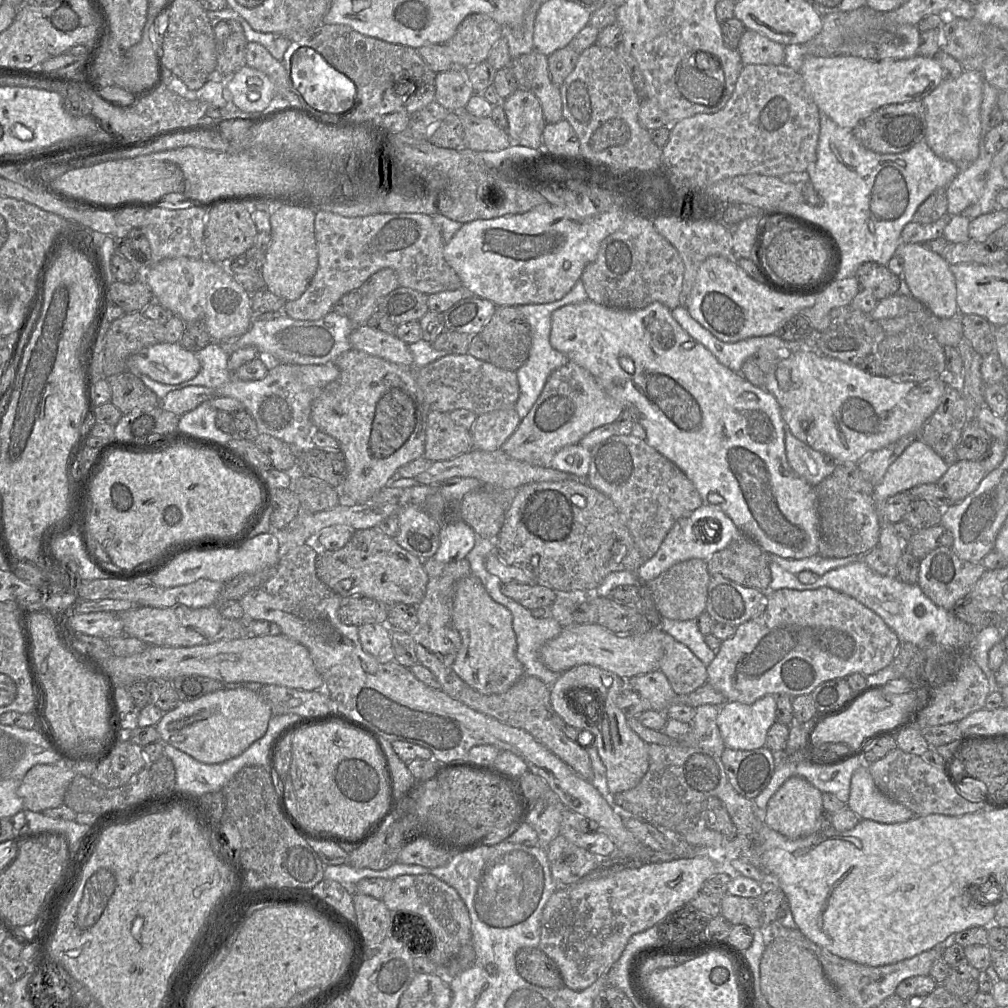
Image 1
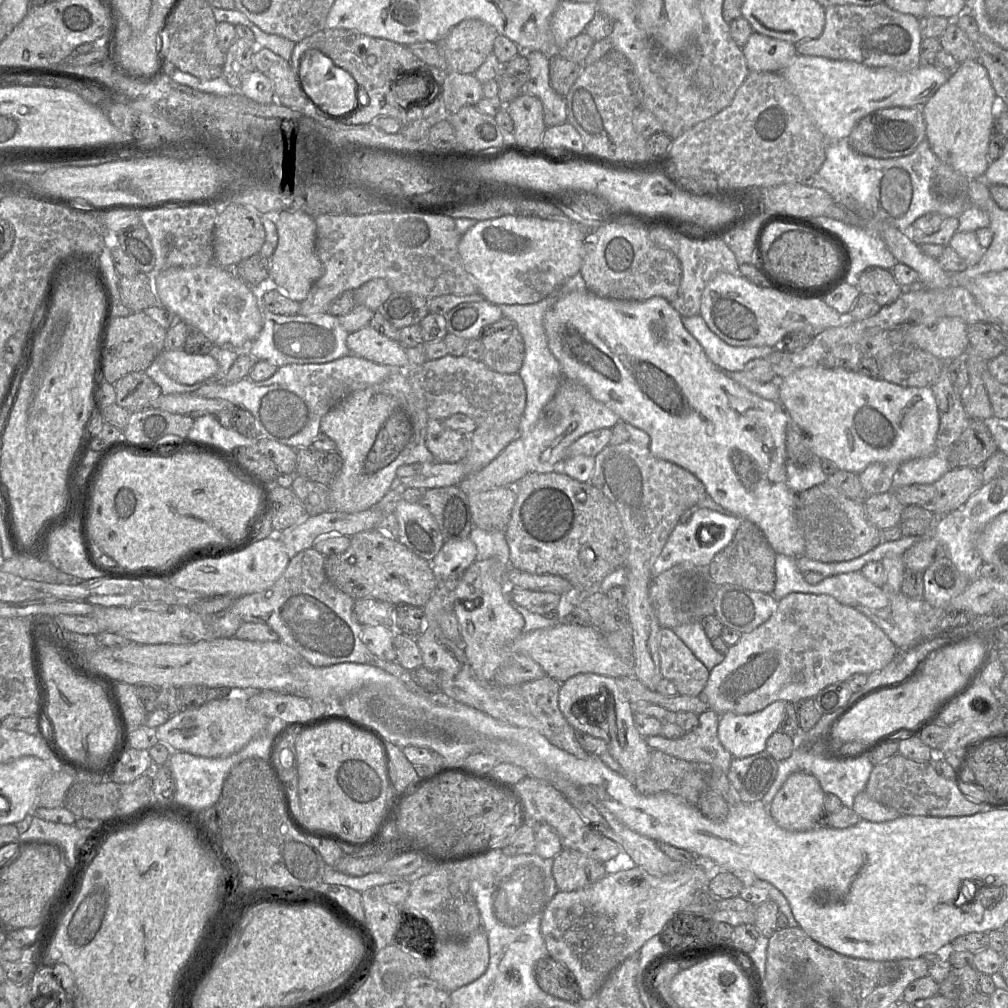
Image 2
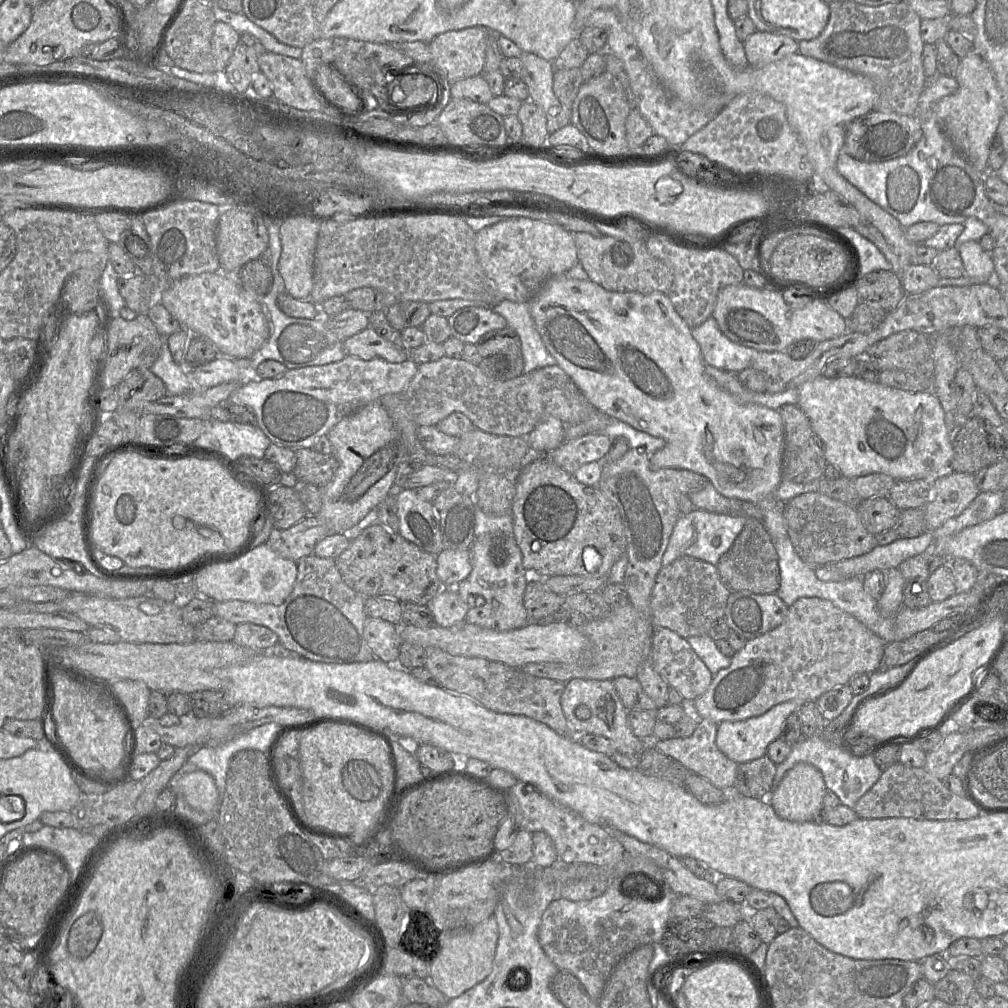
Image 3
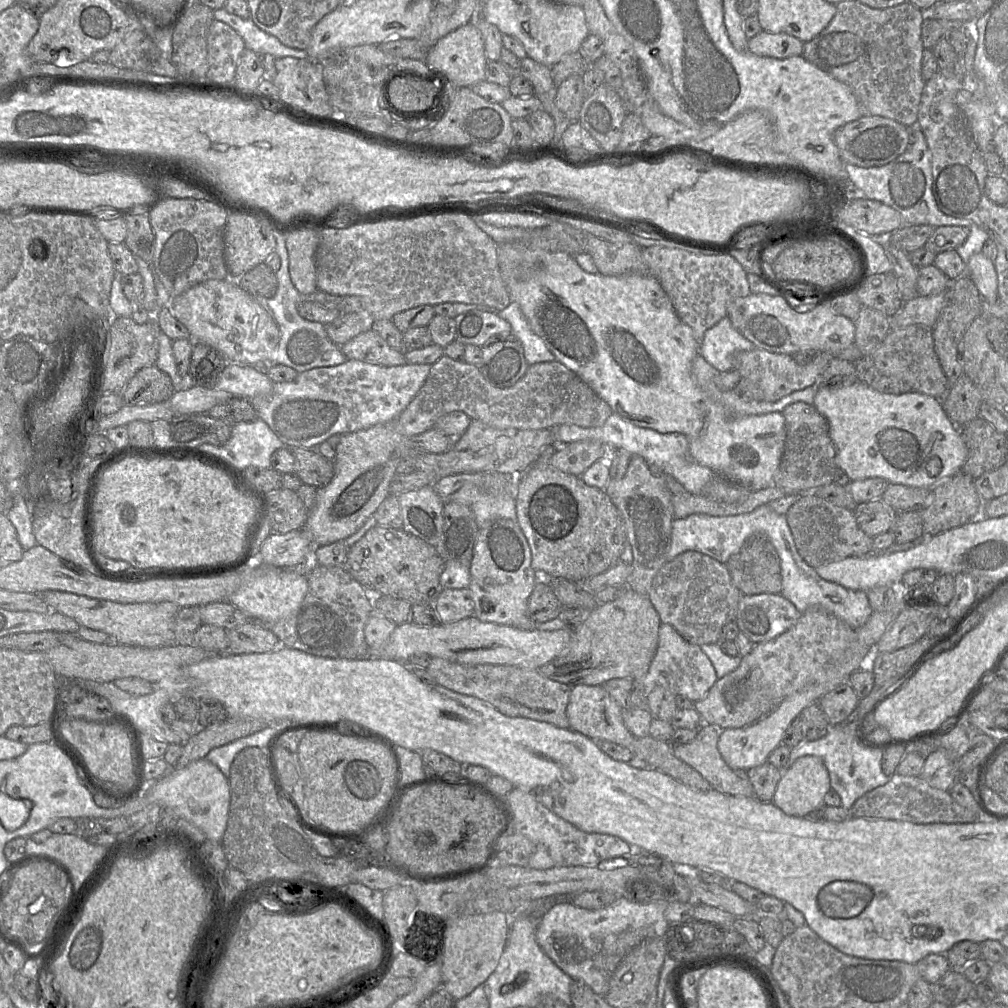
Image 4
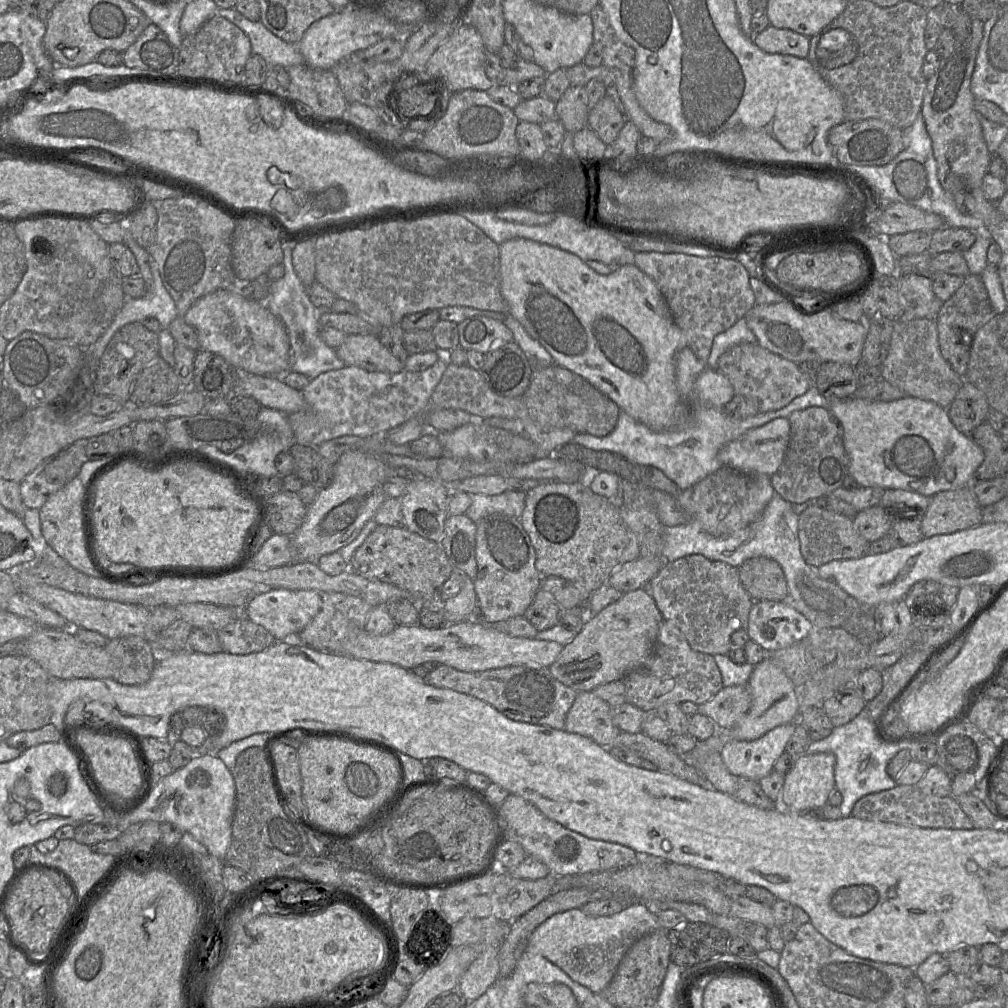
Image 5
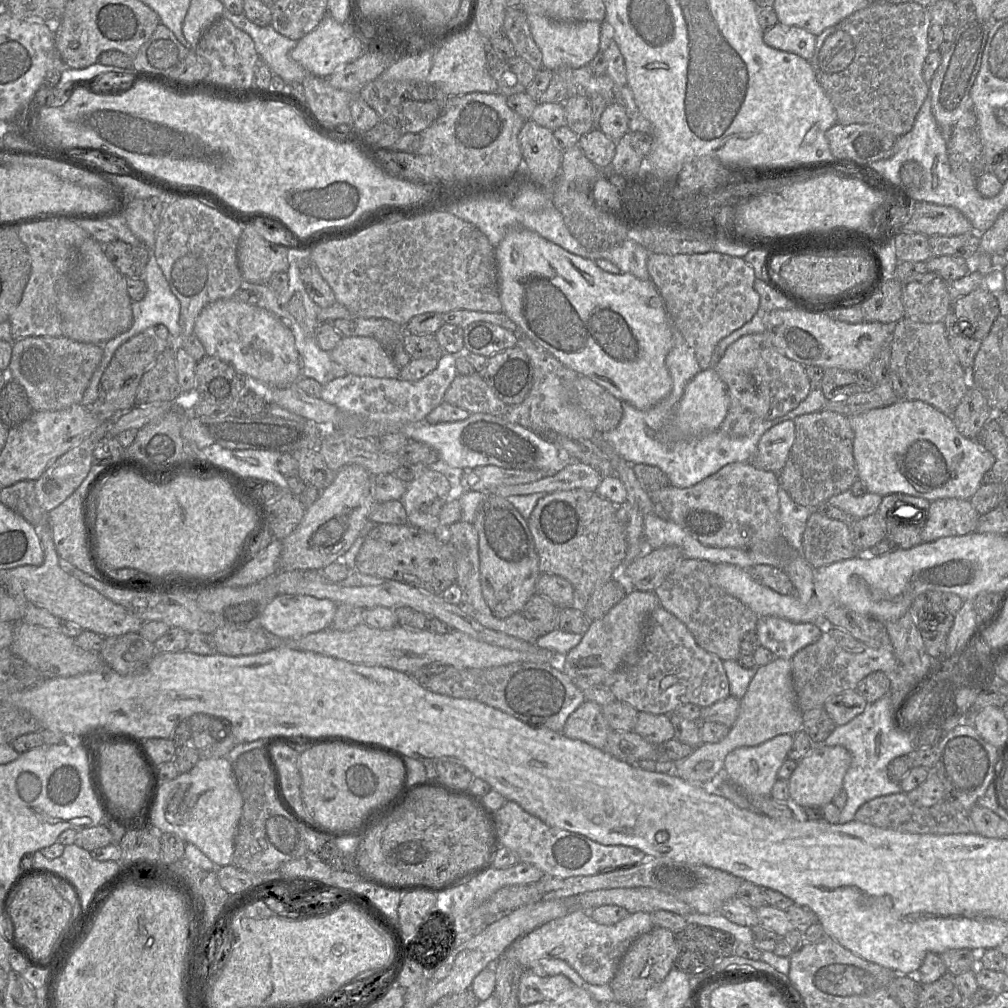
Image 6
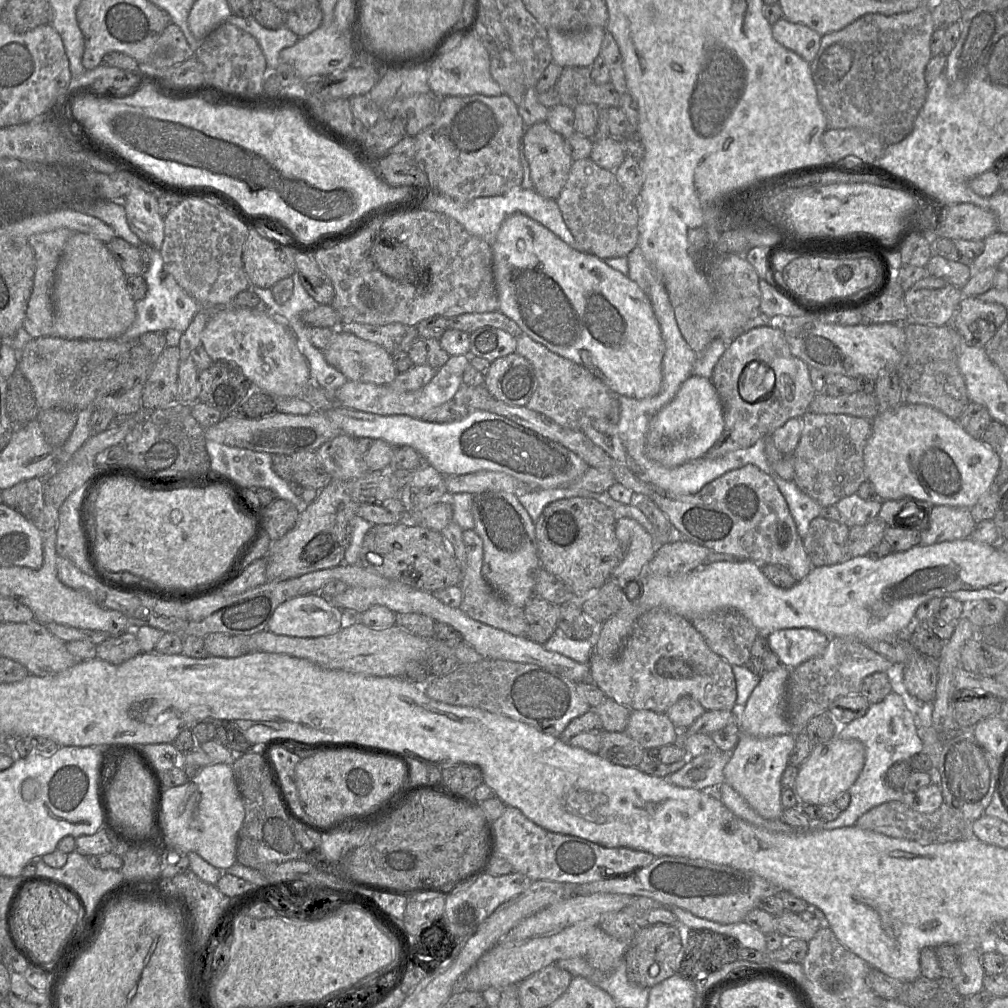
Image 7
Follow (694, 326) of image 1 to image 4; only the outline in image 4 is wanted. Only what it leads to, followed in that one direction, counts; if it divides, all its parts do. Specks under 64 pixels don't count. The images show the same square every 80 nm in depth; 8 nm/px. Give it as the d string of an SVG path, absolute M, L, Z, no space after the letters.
M726 316L709 328L700 343L699 354L719 372L734 370L734 355L756 346L739 333Z

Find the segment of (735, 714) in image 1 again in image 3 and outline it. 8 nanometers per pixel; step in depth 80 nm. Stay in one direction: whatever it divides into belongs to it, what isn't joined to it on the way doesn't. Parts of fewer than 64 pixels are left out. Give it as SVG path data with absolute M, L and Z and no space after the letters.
M789 700L773 706L762 715L739 721L723 721L718 723L716 744L718 748L736 763L749 762L766 754L768 745L779 738L782 726L787 717L801 707L805 700Z

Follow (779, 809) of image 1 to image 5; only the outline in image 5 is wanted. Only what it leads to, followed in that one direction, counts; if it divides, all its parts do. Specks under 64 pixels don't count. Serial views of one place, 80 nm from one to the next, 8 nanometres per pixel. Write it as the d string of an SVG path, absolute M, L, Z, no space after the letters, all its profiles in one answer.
M819 752L799 756L793 767L785 774L784 785L779 804L787 811L800 813L803 810L824 806L828 801L831 790L835 787L836 757L832 752Z

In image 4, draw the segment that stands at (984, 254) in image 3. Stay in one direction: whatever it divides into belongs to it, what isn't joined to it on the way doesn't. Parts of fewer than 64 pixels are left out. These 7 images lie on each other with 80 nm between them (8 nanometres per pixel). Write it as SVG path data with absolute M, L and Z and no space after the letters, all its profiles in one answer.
M983 252L970 257L966 265L966 275L972 279L983 300L990 303L999 301L997 272L993 261Z

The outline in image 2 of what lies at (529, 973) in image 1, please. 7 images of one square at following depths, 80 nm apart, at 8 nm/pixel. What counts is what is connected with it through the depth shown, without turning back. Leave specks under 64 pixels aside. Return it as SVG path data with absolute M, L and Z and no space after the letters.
M550 955L535 963L534 977L537 985L553 997L568 1002L577 1002L581 999L579 986L573 973Z

